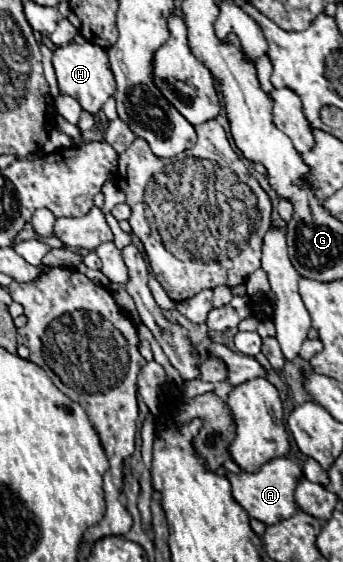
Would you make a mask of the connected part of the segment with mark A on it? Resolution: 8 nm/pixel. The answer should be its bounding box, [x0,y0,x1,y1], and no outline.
[226,456,302,526]

